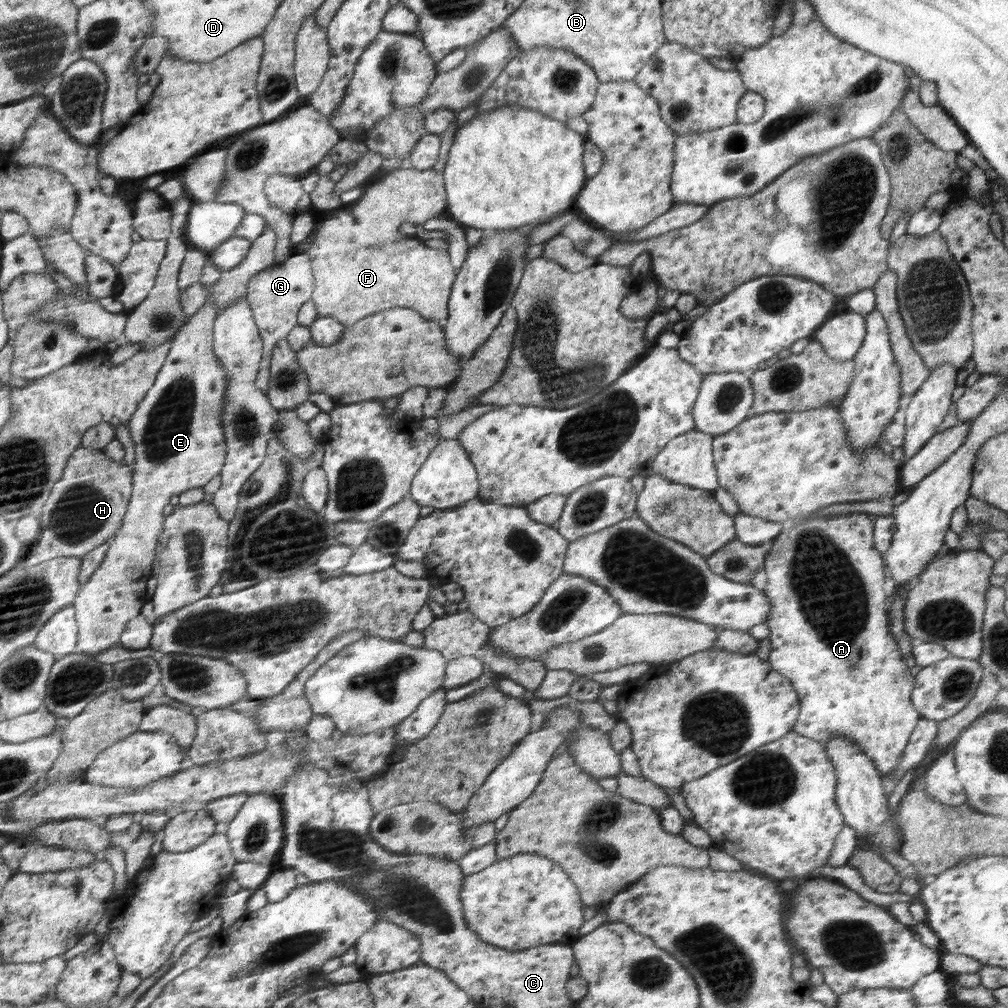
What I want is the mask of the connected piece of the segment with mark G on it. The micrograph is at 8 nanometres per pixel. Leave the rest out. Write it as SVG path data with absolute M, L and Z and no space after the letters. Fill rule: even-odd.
M296 252L284 262L272 264L248 284L248 304L254 313L255 323L263 337L263 356L260 363L260 378L256 379L256 388L265 394L268 392L268 380L271 376L271 356L276 343L286 339L290 330L297 325L298 309L312 298L316 282L307 253Z

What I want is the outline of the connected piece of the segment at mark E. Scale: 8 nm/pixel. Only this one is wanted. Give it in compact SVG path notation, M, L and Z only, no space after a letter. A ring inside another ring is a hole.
M209 257L200 283L206 285L210 298L176 334L155 387L132 417L130 426L137 461L135 491L124 526L112 539L103 566L92 581L83 586L76 599L80 626L78 653L94 657L122 643L128 625L152 600L149 582L154 577L153 567L170 500L193 488L208 486L227 466L229 445L222 414L228 392L228 369L215 348L215 324L223 282L224 271Z

